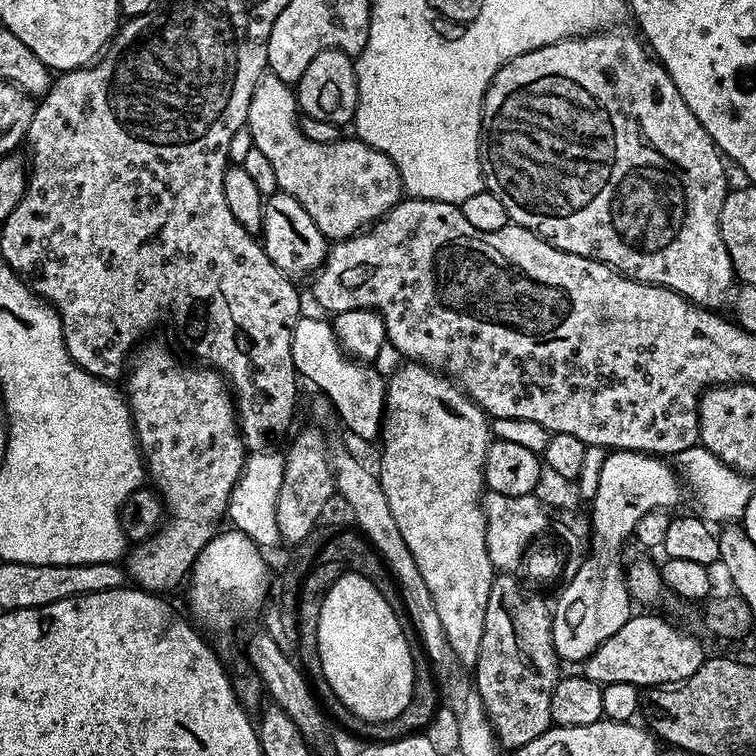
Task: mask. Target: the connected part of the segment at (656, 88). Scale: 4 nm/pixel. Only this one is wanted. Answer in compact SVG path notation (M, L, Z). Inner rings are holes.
M601 30L586 36L571 36L569 40L559 40L530 50L498 69L484 95L484 183L487 191L502 198L502 206L506 206L506 214L511 223L529 228L535 236L541 236L547 244L554 245L558 250L585 256L591 260L601 260L623 276L629 276L631 280L641 280L644 284L657 284L669 288L701 308L723 309L723 304L727 300L729 303L734 292L730 254L726 250L726 242L722 242L720 233L722 202L730 191L728 176L724 173L725 157L710 138L710 134L706 134L702 122L694 118L690 106L686 106L682 94L678 94L678 86L674 86L663 64L650 55L649 49L639 39L636 41L630 33L620 31L624 30Z

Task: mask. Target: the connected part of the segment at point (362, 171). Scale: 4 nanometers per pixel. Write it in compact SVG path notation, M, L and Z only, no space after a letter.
M271 74L264 75L258 82L254 94L250 98L247 127L252 135L252 146L262 150L274 166L274 175L278 177L280 191L290 194L290 198L298 198L302 202L302 210L314 218L314 226L322 230L329 242L345 240L358 232L363 232L376 223L400 203L405 195L404 183L394 166L394 162L384 152L371 148L365 140L359 138L341 138L327 144L326 142L310 142L306 134L302 134L298 120L298 101L293 85L282 82L282 78Z

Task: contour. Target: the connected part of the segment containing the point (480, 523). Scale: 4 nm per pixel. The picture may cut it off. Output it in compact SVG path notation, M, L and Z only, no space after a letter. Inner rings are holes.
M415 362L401 363L387 377L384 402L384 449L380 452L378 475L386 502L390 502L390 514L394 514L394 522L398 522L398 530L402 530L402 538L406 538L406 546L410 546L410 554L414 554L418 571L434 598L453 656L461 665L475 665L482 646L486 602L494 579L488 553L488 523L482 503L486 491L484 463L488 446L494 439L489 417L464 393L461 385L427 364Z

